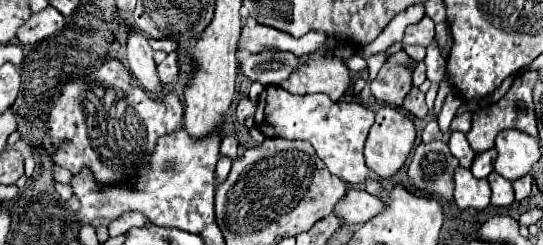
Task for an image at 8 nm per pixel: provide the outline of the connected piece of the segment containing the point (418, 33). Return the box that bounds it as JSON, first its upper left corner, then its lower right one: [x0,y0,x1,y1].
[400,17,434,47]

